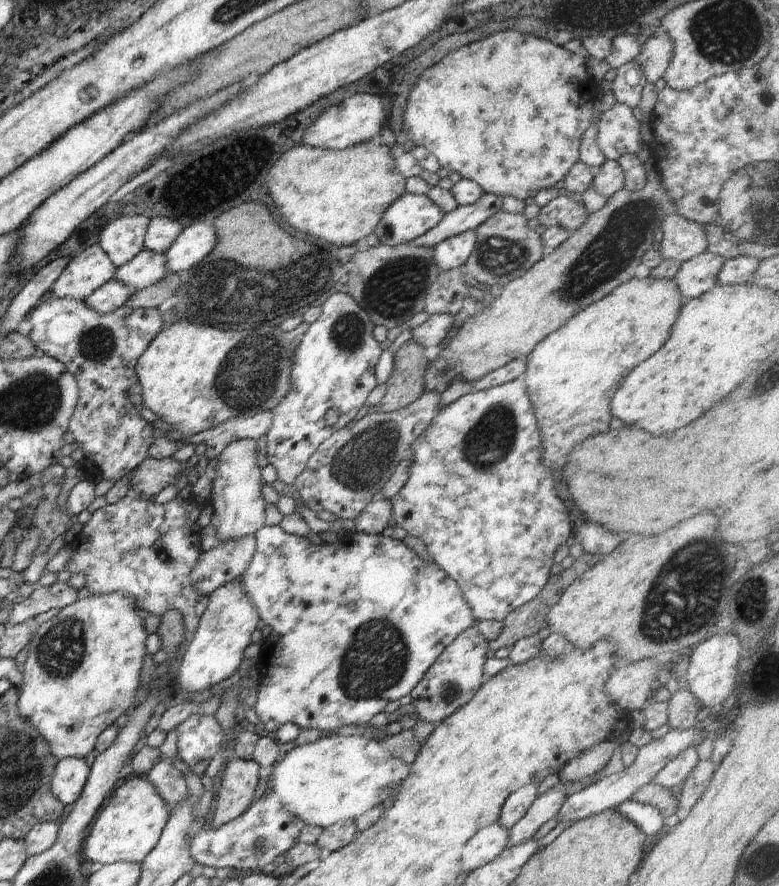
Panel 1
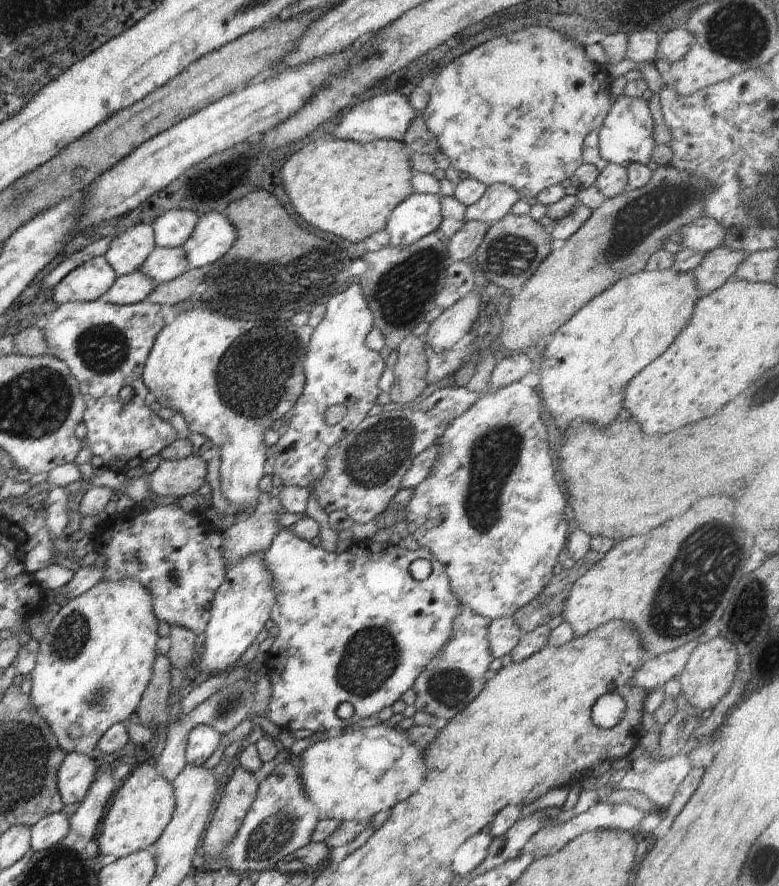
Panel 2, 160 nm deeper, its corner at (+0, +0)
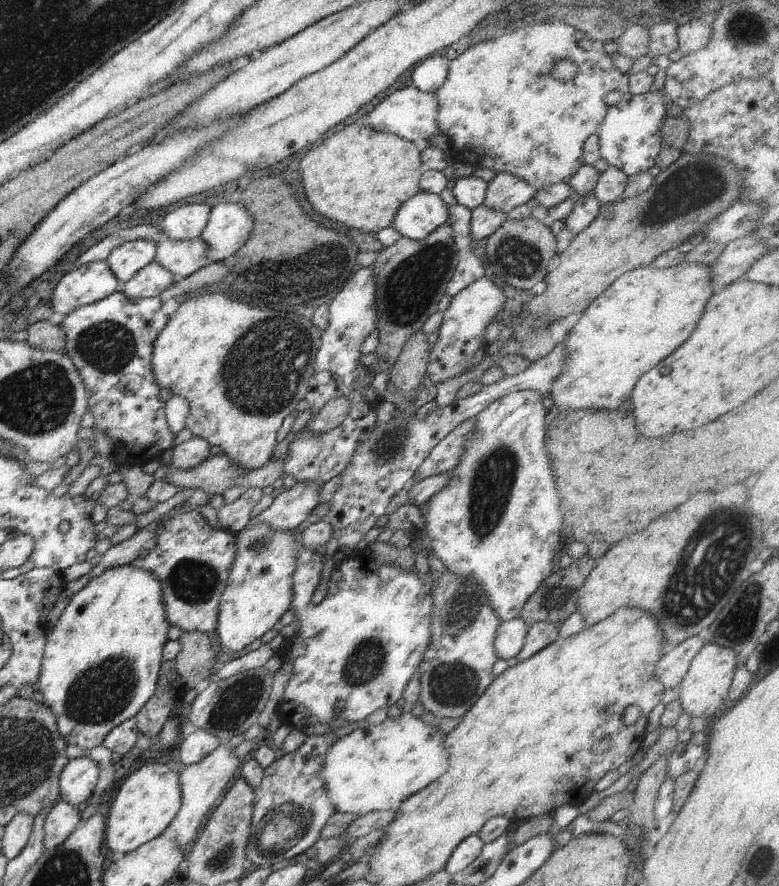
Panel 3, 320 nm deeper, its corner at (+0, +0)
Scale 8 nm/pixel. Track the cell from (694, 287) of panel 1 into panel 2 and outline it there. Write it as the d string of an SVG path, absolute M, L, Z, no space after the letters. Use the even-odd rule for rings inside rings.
M720 245L711 250L693 270L699 296L714 292L733 278L739 264L748 256L746 251Z

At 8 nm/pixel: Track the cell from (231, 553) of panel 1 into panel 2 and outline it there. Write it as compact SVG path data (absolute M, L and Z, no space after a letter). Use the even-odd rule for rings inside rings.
M274 511L264 514L254 512L220 532L223 538L226 568L250 553L265 552L277 532L284 528L278 523L278 515Z

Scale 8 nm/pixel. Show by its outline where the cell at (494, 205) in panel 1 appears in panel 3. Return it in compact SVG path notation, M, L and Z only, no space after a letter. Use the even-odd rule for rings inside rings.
M498 173L489 182L483 204L508 214L517 206L535 198L537 190L525 180L510 173Z

